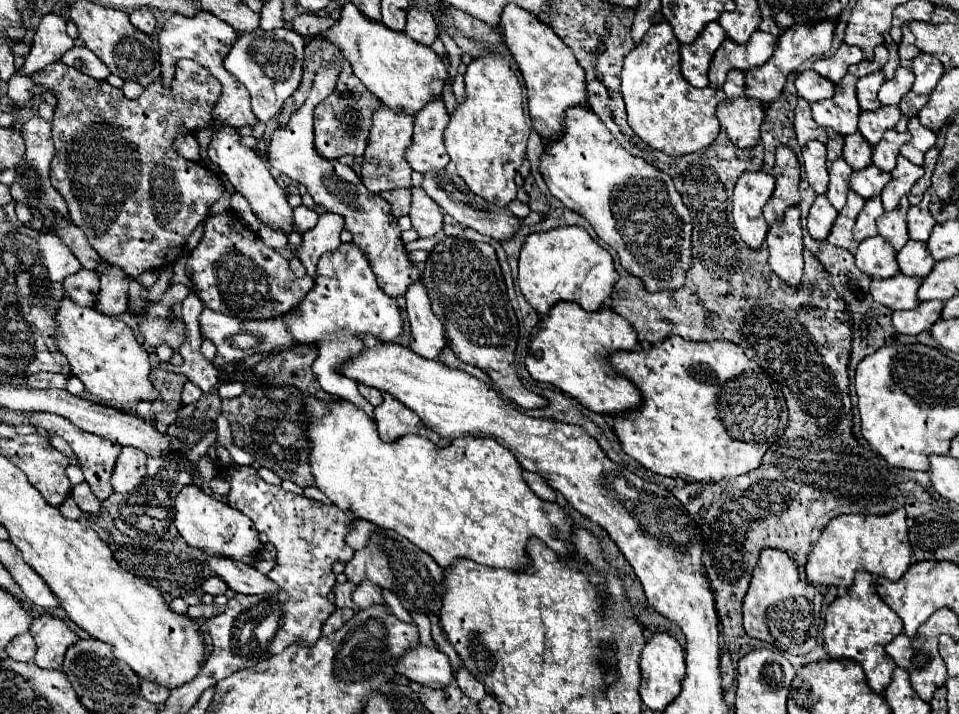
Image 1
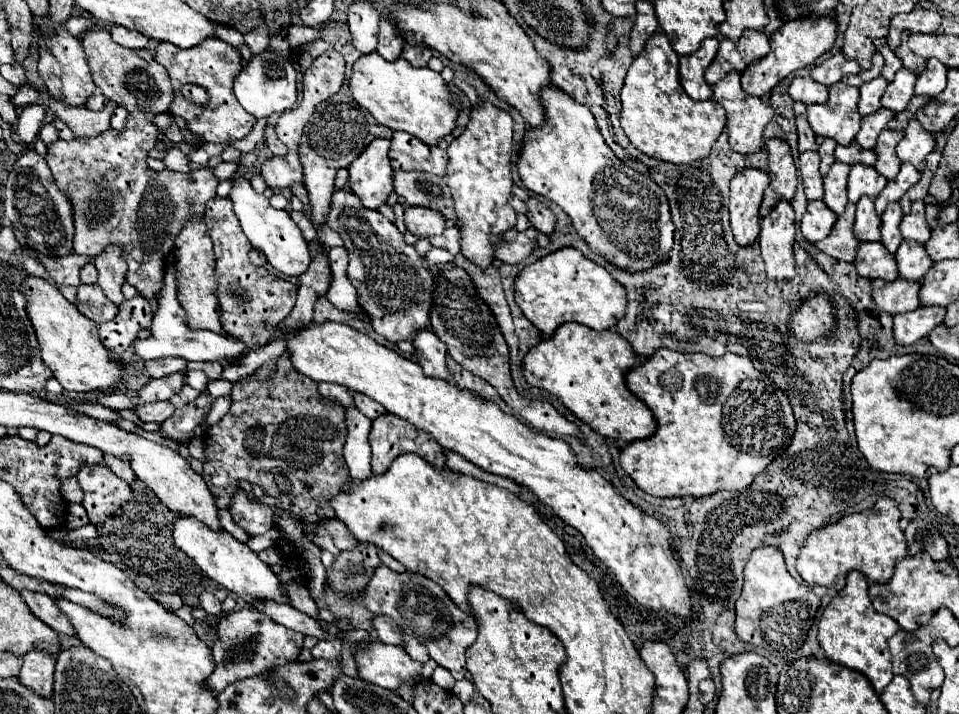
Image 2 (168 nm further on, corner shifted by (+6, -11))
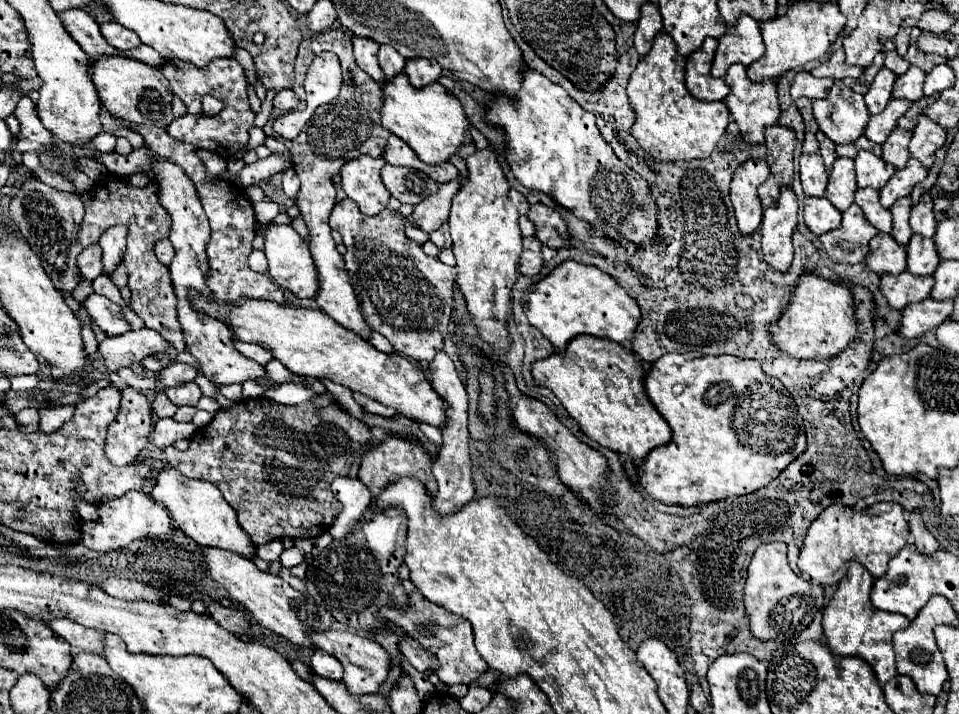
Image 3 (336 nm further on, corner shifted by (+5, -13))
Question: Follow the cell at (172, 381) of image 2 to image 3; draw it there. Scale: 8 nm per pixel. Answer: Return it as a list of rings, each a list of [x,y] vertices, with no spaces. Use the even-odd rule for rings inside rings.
[[[172,362],[170,366],[166,366],[160,372],[158,378],[158,386],[160,388],[168,388],[168,386],[176,386],[176,384],[184,384],[190,382],[198,376],[198,368],[192,364],[184,364],[184,362]]]

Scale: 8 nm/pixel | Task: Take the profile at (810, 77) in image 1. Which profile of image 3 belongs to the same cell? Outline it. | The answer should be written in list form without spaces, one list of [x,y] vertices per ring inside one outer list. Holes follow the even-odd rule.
[[[798,72],[794,76],[794,82],[790,86],[790,96],[796,100],[800,96],[806,96],[810,100],[828,96],[828,90],[832,88],[832,78],[814,78],[810,72]]]

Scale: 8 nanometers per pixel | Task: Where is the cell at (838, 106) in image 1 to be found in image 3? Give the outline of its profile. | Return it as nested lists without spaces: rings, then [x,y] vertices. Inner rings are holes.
[[[836,80],[828,96],[814,102],[814,116],[820,130],[834,144],[848,144],[864,134],[870,120],[864,96],[852,92],[842,80]]]

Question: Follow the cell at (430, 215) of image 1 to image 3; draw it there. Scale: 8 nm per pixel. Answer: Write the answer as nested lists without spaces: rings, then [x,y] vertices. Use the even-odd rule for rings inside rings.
[[[452,180],[446,184],[440,184],[438,192],[424,198],[418,206],[414,206],[414,214],[412,218],[416,220],[416,224],[426,230],[426,232],[434,232],[436,228],[440,228],[450,214],[450,204],[454,198],[454,192],[460,190],[460,180]]]

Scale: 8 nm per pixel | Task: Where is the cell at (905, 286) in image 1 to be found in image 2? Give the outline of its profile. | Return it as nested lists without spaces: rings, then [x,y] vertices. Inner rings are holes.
[[[897,278],[893,282],[871,282],[871,298],[873,302],[887,314],[903,314],[919,308],[919,282],[911,282],[905,278]]]

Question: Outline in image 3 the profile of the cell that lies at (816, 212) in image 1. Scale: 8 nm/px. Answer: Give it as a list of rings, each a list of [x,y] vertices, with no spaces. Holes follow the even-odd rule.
[[[822,196],[822,198],[804,198],[804,220],[806,226],[816,234],[830,232],[840,226],[842,214]]]

